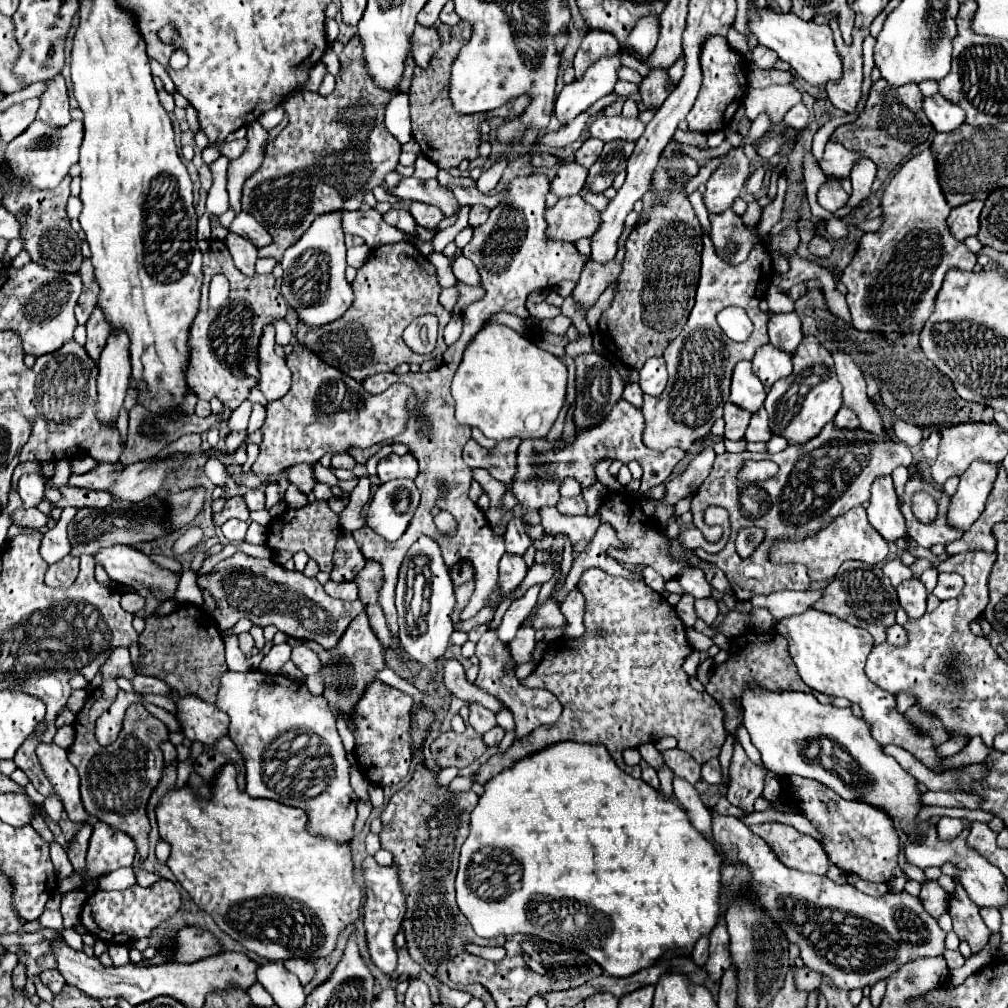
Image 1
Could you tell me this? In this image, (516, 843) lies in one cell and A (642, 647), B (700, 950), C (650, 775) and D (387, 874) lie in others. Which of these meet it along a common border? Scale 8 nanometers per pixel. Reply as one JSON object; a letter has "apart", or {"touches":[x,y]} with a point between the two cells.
{"A":{"touches":[568,741]},"B":{"touches":[697,940]},"C":{"touches":[649,784]},"D":"apart"}

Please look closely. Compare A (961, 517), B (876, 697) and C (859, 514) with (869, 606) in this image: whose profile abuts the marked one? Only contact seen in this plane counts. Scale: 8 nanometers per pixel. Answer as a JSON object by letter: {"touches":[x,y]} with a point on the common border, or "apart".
{"A":"apart","B":{"touches":[847,622]},"C":{"touches":[853,559]}}

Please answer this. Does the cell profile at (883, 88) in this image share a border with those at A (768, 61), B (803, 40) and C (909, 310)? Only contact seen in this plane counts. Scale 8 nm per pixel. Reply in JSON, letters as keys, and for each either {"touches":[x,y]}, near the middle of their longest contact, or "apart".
{"A":"apart","B":"apart","C":{"touches":[893,172]}}

